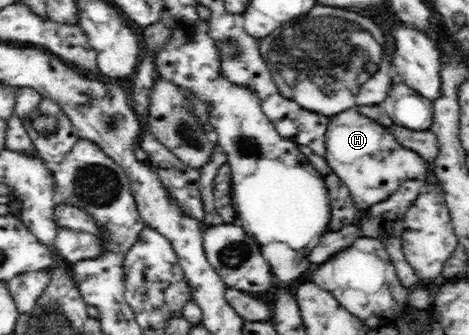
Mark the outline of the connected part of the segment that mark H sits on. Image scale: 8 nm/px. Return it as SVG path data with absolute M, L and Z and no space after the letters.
M347 109L333 117L324 141L324 158L328 167L345 183L359 209L366 209L388 198L405 181L425 182L433 170L433 163L425 161L421 154L401 146L387 126L380 125L357 109Z

